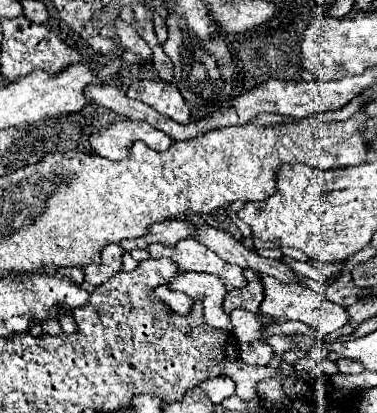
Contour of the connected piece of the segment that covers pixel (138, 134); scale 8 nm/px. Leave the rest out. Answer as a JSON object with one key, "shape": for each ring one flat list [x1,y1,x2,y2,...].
{"shape":[[131,120,115,122,89,138,91,148,99,156,109,160,125,160,127,156,131,156,131,144,135,144,137,140,145,142,153,150,167,150,173,142,165,132,159,132,145,122]]}

